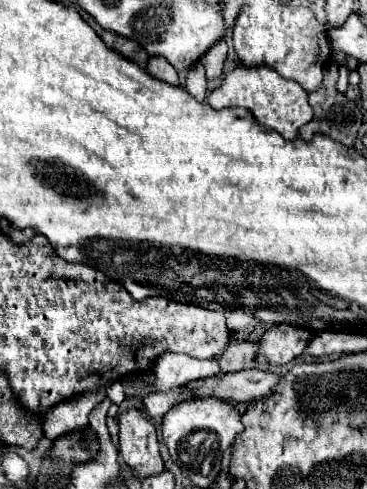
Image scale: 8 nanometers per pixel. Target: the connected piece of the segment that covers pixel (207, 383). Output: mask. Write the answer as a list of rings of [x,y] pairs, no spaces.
[[[246,369],[238,373],[220,373],[208,379],[194,379],[184,387],[192,389],[194,397],[218,397],[224,401],[248,403],[268,395],[278,381],[280,377],[266,369]]]

